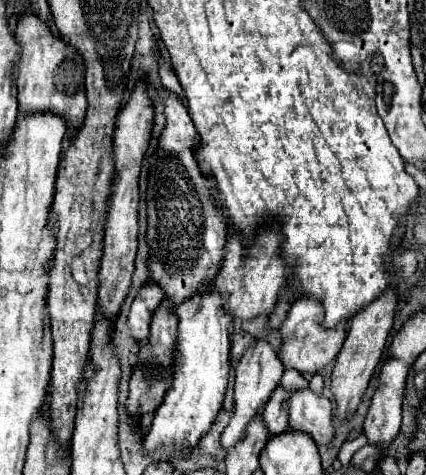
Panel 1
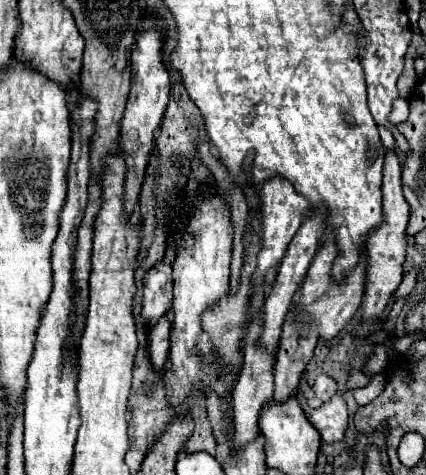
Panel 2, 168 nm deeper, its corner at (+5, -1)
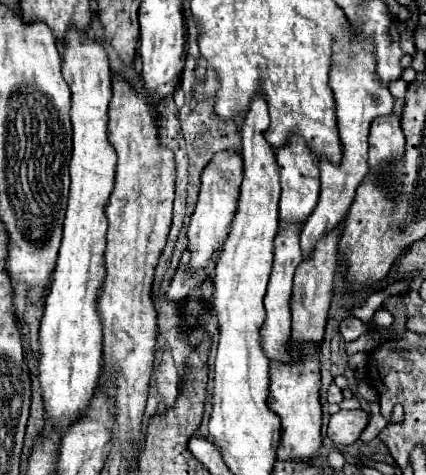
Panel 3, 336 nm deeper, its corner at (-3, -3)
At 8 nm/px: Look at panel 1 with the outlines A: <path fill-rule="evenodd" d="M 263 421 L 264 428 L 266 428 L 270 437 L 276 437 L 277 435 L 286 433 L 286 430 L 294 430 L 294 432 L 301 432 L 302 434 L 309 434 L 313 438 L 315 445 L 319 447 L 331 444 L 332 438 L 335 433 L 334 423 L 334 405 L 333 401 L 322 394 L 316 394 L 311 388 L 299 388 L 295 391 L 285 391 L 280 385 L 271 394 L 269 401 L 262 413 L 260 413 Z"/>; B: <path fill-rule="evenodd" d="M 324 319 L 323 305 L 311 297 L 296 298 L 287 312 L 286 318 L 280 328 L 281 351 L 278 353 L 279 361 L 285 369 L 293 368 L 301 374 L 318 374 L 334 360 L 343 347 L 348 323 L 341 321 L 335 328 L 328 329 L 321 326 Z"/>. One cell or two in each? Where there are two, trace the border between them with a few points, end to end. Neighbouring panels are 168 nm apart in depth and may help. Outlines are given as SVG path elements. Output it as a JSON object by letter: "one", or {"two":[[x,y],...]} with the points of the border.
{"A":{"two":[[292,391],[283,403],[287,413],[288,428]]},"B":"one"}

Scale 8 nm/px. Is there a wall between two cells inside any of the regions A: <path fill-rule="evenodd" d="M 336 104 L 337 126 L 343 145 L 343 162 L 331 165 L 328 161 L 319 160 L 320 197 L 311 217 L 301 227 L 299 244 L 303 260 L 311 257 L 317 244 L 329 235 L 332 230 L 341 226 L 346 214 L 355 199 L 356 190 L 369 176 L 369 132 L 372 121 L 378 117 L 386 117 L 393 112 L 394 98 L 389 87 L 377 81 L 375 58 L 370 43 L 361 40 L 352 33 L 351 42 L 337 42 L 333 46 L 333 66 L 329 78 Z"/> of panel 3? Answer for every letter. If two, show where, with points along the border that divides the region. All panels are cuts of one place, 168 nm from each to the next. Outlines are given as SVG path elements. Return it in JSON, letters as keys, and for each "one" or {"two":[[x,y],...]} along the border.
{"A":"one"}

